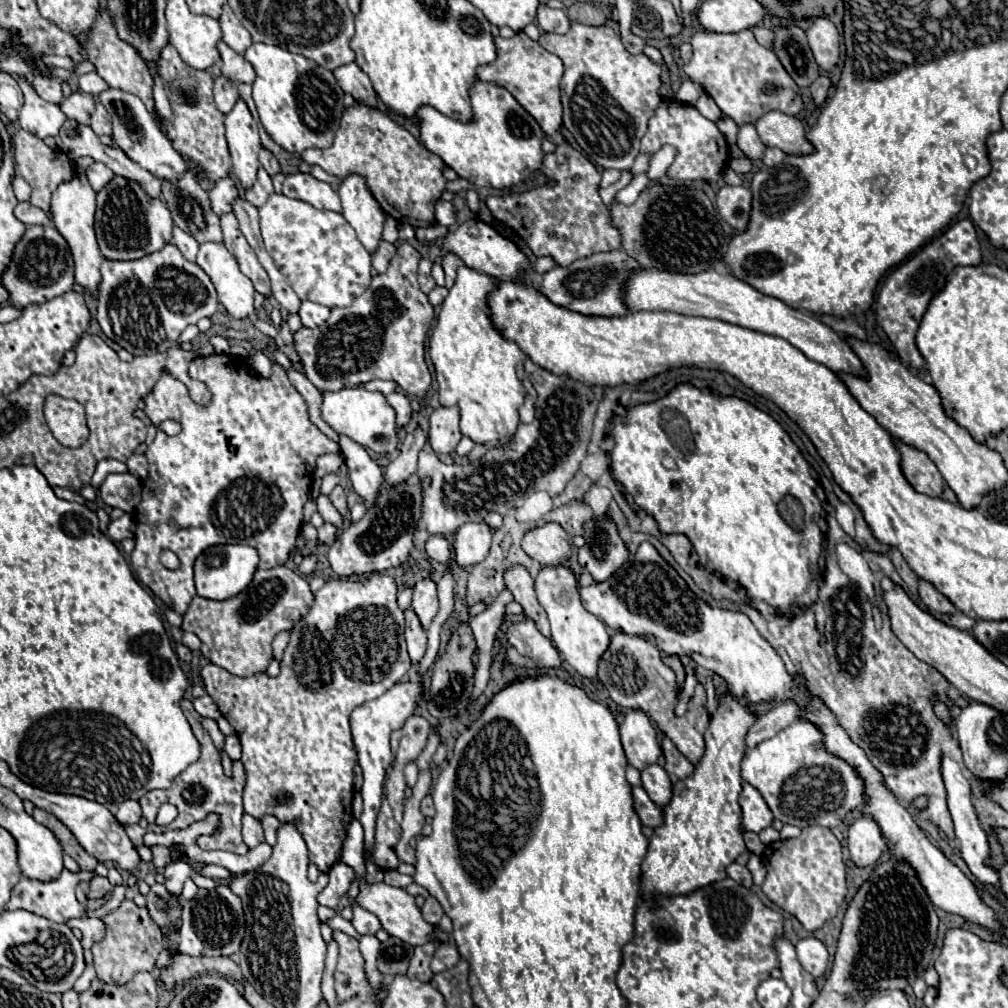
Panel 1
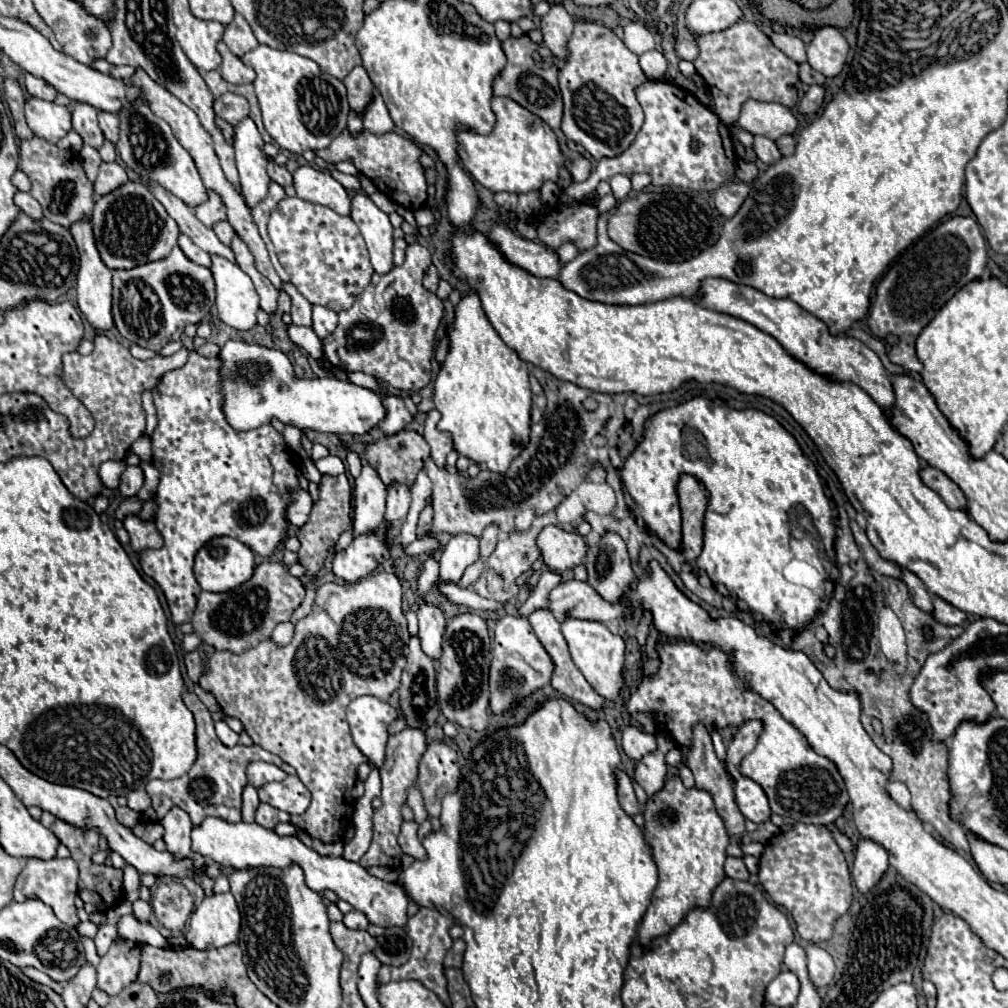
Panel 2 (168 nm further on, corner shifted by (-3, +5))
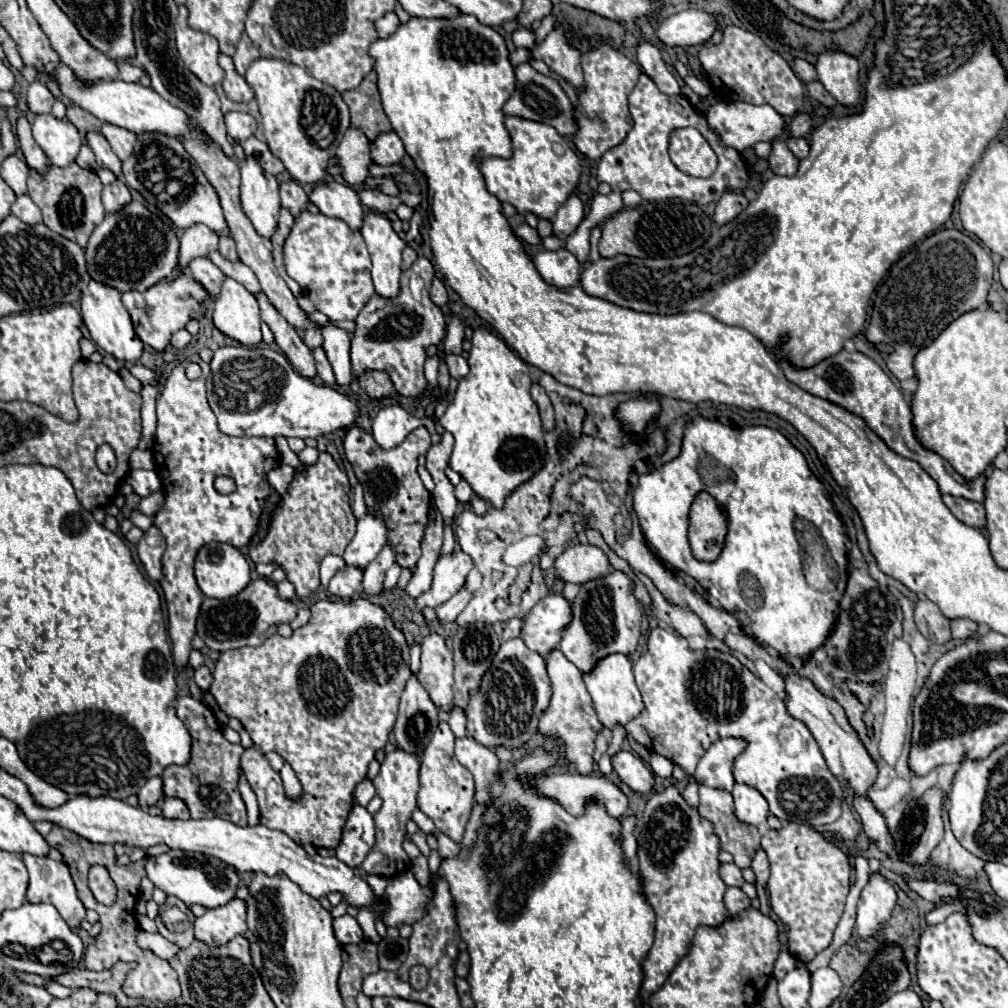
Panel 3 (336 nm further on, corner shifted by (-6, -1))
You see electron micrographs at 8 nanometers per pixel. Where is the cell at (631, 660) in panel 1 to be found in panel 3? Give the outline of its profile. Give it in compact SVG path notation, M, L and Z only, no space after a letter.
M700 784L698 812L714 824L714 830L720 836L720 846L734 856L734 864L740 868L750 866L754 852L760 848L760 832L756 826L736 818L732 794Z

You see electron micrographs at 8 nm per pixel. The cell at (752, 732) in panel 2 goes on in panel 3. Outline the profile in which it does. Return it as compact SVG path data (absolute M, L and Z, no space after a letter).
M726 738L714 742L708 752L698 762L694 778L698 784L706 784L712 788L732 790L734 786L734 760L746 750L748 742L744 738Z

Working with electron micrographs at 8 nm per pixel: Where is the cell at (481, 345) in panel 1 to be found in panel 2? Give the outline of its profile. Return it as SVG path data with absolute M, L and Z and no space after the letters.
M475 292L461 298L455 322L449 328L449 354L435 380L435 408L441 412L439 430L449 432L453 448L487 470L505 474L509 464L525 450L531 432L529 370L487 320Z

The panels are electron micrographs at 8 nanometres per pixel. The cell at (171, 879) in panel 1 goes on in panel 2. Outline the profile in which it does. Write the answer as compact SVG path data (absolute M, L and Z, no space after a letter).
M171 808L165 818L159 820L159 824L165 830L163 840L167 842L167 850L173 852L177 858L185 858L191 854L191 818L181 808Z

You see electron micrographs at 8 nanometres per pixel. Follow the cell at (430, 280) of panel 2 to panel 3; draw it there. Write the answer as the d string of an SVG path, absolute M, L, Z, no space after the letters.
M434 278L432 280L432 288L430 288L430 298L436 306L444 306L448 302L448 294L446 294L446 288L442 284L440 278Z

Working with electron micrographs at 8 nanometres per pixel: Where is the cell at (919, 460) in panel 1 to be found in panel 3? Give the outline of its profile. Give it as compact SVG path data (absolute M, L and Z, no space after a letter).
M942 496L942 500L958 520L962 520L964 524L972 528L984 528L986 512L982 504L966 500L966 498L956 498L956 496Z

